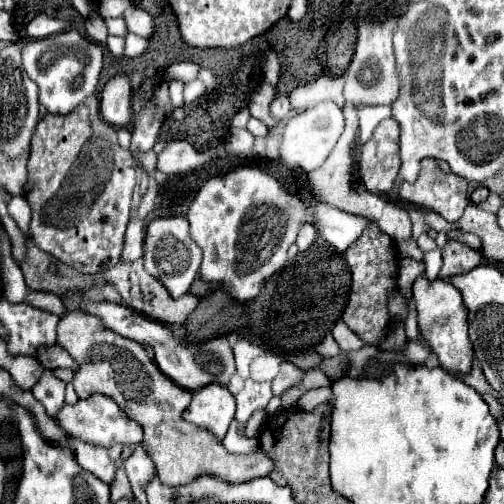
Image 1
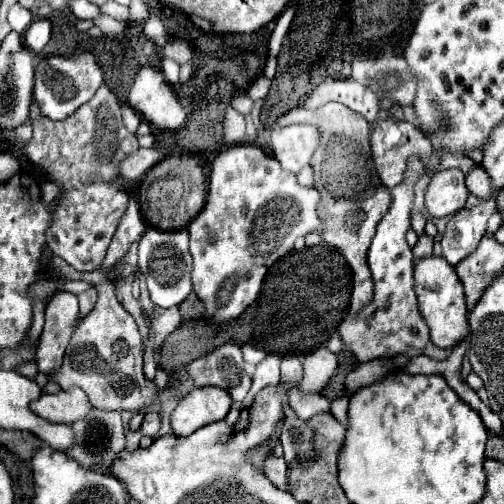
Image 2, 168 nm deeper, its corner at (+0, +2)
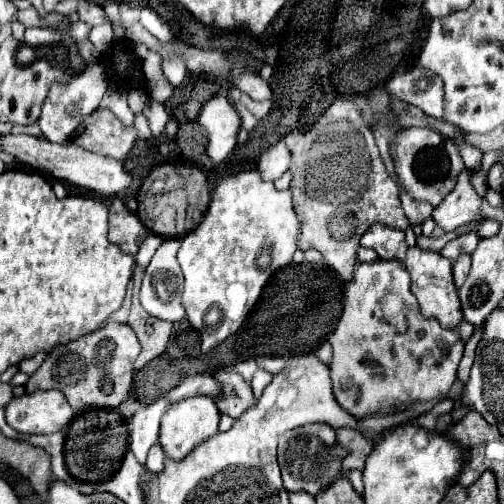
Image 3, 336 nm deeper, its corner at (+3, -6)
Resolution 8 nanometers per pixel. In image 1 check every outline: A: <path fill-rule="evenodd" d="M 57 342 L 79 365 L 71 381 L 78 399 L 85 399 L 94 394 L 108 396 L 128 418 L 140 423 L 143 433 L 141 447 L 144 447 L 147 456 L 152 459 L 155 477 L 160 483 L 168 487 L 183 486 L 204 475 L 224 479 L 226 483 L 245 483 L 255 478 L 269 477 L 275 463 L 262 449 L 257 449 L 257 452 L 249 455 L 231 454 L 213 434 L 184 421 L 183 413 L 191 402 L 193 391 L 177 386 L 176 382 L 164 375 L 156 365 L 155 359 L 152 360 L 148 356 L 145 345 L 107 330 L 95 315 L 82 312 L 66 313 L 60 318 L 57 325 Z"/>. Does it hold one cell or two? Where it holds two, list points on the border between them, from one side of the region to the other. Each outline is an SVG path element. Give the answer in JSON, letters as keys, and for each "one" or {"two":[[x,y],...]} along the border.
{"A":"one"}

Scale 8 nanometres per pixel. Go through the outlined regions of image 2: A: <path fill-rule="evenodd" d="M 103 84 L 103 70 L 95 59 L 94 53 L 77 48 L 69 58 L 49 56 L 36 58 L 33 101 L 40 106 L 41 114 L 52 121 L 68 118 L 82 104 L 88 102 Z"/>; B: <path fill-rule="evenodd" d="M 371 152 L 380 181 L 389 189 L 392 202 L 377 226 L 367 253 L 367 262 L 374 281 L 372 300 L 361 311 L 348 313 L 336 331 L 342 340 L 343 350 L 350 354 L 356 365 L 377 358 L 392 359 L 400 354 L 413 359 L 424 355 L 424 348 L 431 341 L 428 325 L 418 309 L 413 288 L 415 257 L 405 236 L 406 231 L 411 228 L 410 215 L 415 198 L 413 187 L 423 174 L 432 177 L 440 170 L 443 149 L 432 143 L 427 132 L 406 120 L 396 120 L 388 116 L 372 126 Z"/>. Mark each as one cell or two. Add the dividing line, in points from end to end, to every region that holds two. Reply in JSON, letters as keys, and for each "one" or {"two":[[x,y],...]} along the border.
{"A":"one","B":{"two":[[424,173],[423,163],[416,155],[413,155],[406,162],[403,179],[389,189]]}}

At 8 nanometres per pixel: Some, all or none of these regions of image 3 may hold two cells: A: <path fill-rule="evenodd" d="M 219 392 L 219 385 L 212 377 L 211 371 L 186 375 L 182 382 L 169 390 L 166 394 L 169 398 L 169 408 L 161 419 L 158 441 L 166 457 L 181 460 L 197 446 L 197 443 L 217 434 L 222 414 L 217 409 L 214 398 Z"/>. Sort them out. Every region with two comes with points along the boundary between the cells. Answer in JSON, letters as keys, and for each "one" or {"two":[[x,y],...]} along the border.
{"A":{"two":[[213,399],[209,395],[195,394],[181,399],[169,407]]}}

